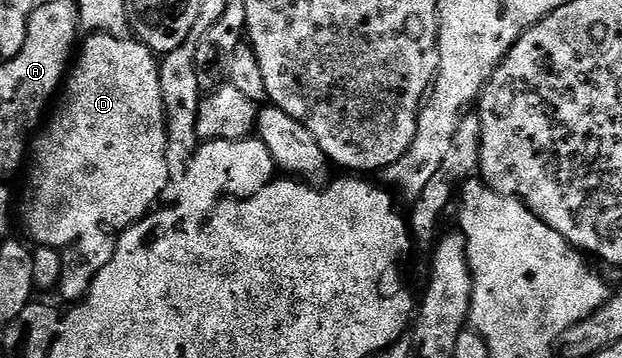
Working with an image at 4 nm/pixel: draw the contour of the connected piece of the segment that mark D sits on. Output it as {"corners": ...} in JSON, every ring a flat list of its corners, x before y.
{"corners":[[93,32,85,36,78,49,78,56,67,74,66,80,62,85,62,92,43,126,44,134,40,137,40,142,33,144,30,149,30,165,32,161,32,170,28,173,28,186,24,189,24,206,19,206,18,217,24,220,24,225,28,228,28,233,33,237,37,246,48,246,52,249,63,250,65,246,72,245,78,238,89,234,92,230,101,227,107,227,112,231,123,231,129,225,136,221,141,221,153,212,156,200,164,193,164,188,170,185,167,173,166,151,167,151,167,127,164,122,164,111,162,101,162,90,159,82,159,64,157,54,153,53,147,45,144,45,139,39,131,39,121,35,116,36,113,33]]}

